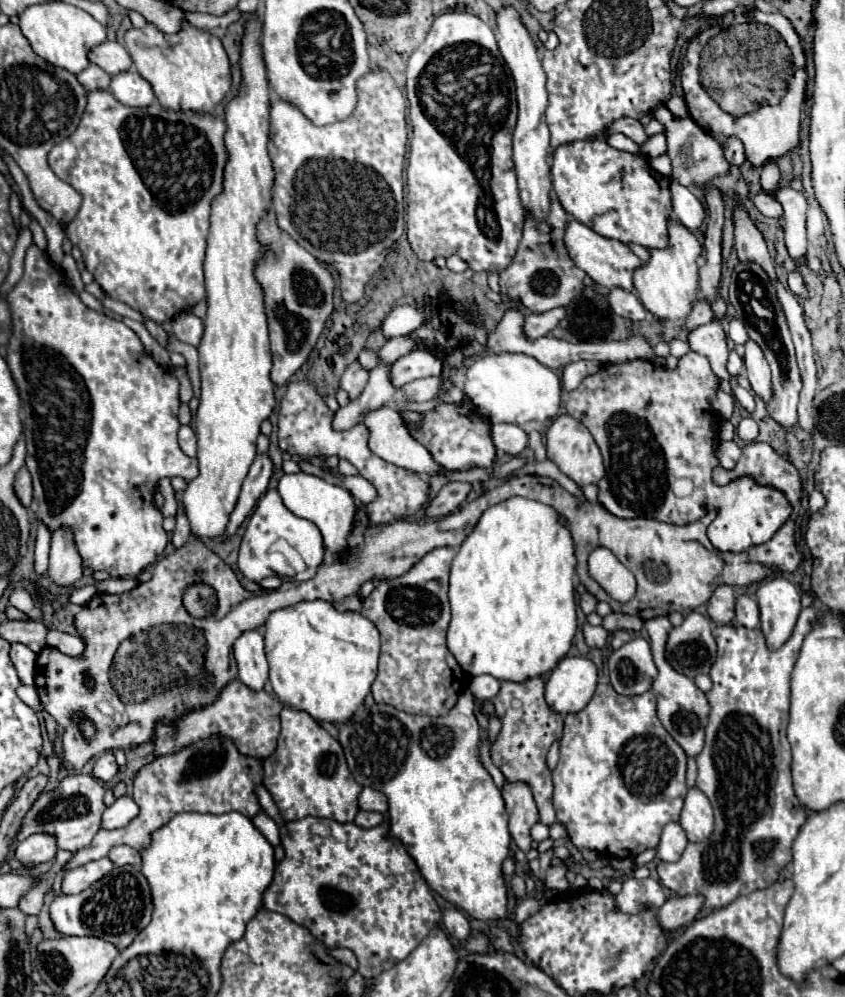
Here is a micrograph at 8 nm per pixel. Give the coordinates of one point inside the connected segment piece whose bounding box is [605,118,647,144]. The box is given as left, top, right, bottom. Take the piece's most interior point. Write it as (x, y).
(630, 127)

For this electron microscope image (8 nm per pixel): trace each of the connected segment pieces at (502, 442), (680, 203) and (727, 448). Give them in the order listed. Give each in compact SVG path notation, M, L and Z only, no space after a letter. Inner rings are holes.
M493 424L491 438L497 450L507 452L511 456L519 456L523 448L527 448L527 434L517 424Z
M673 178L669 184L669 190L671 190L671 198L673 198L673 216L689 230L699 228L705 218L705 210L703 210L701 200L697 200L693 190L689 190L687 186L681 186Z
M719 442L719 448L717 448L717 456L719 456L719 464L725 468L725 470L733 470L739 456L741 456L741 450L735 442Z

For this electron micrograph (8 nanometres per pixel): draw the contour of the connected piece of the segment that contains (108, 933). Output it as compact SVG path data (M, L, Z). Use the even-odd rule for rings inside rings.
M121 866L113 868L107 876L97 880L95 888L87 888L75 896L57 896L51 902L49 910L51 920L61 936L99 936L111 942L117 950L125 950L135 940L135 936L151 922L153 902L149 884L141 874L141 868Z

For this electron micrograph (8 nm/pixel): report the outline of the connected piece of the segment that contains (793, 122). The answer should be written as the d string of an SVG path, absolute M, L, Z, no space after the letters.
M717 23L710 25L703 30L688 45L686 55L683 60L681 70L681 84L684 92L684 100L687 102L689 114L691 118L715 140L719 140L721 144L725 144L727 136L737 136L743 146L745 146L745 156L749 158L751 164L755 166L763 166L765 162L783 156L785 152L793 150L799 144L799 126L801 126L801 102L805 100L805 82L807 82L807 74L805 74L805 66L797 66L793 70L793 76L787 84L787 94L781 98L779 104L771 106L771 104L761 104L757 106L753 112L741 114L741 116L733 116L727 114L719 108L719 104L715 104L715 100L705 92L705 88L699 82L699 60L697 58L697 43L706 42L720 33L722 26Z

